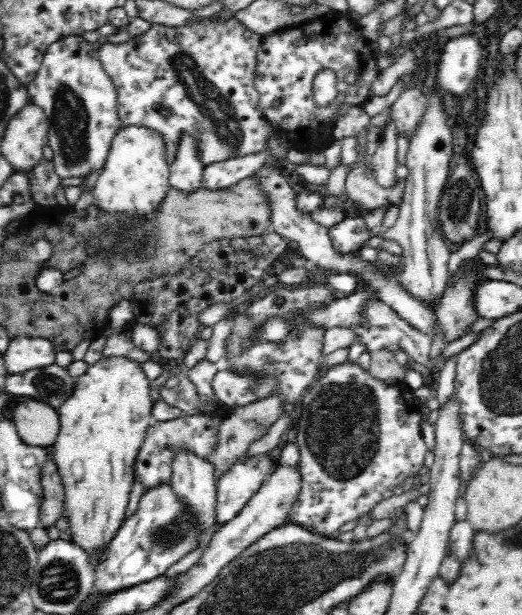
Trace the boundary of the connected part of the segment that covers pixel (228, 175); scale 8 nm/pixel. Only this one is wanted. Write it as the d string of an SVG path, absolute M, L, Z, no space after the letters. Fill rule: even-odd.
M265 148L255 154L235 156L228 160L205 164L201 187L209 190L225 189L251 177L265 163L274 164L271 150Z

